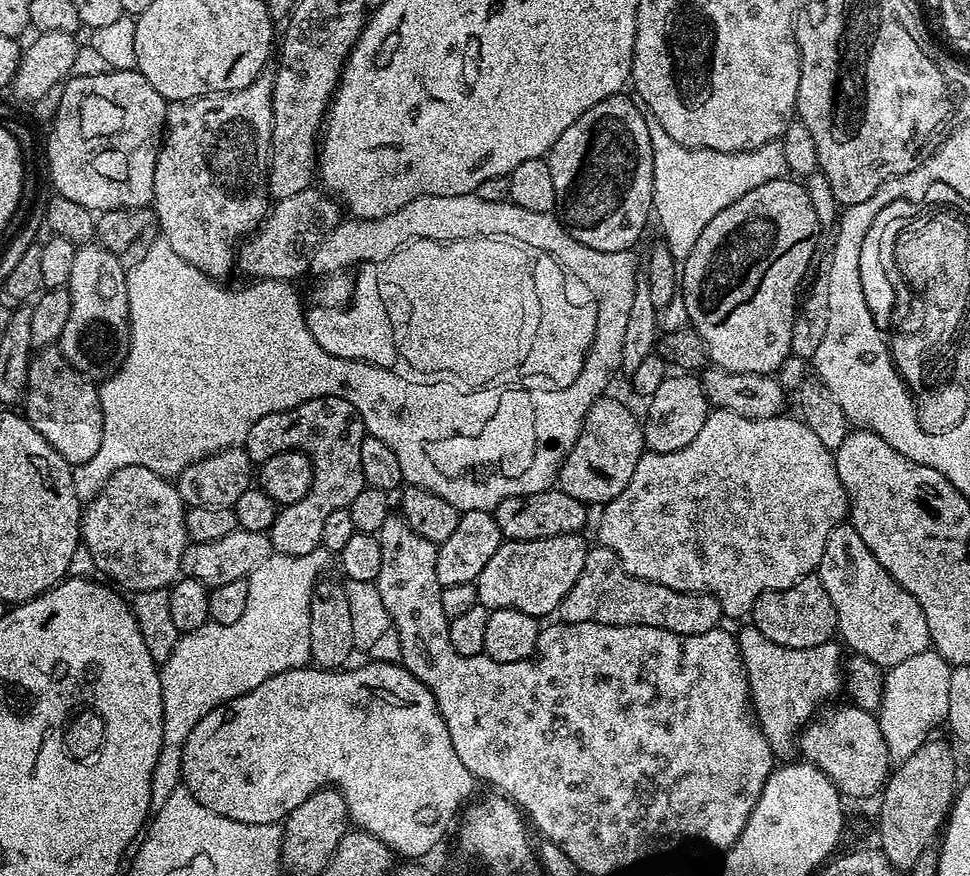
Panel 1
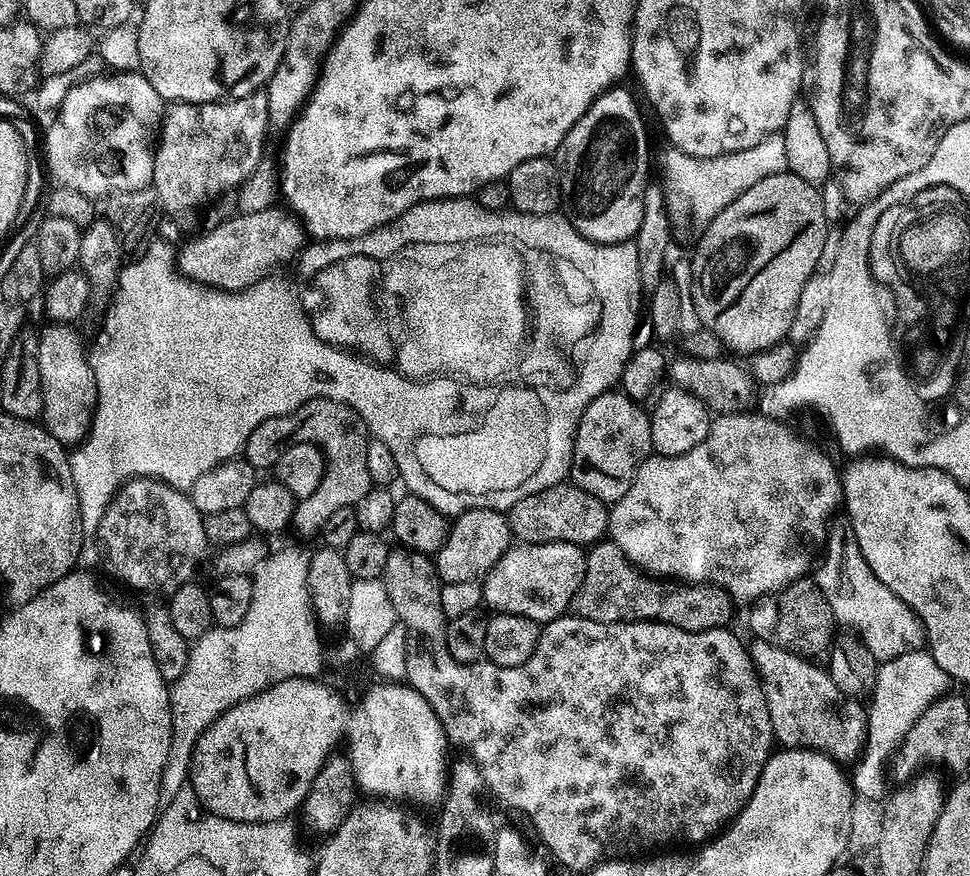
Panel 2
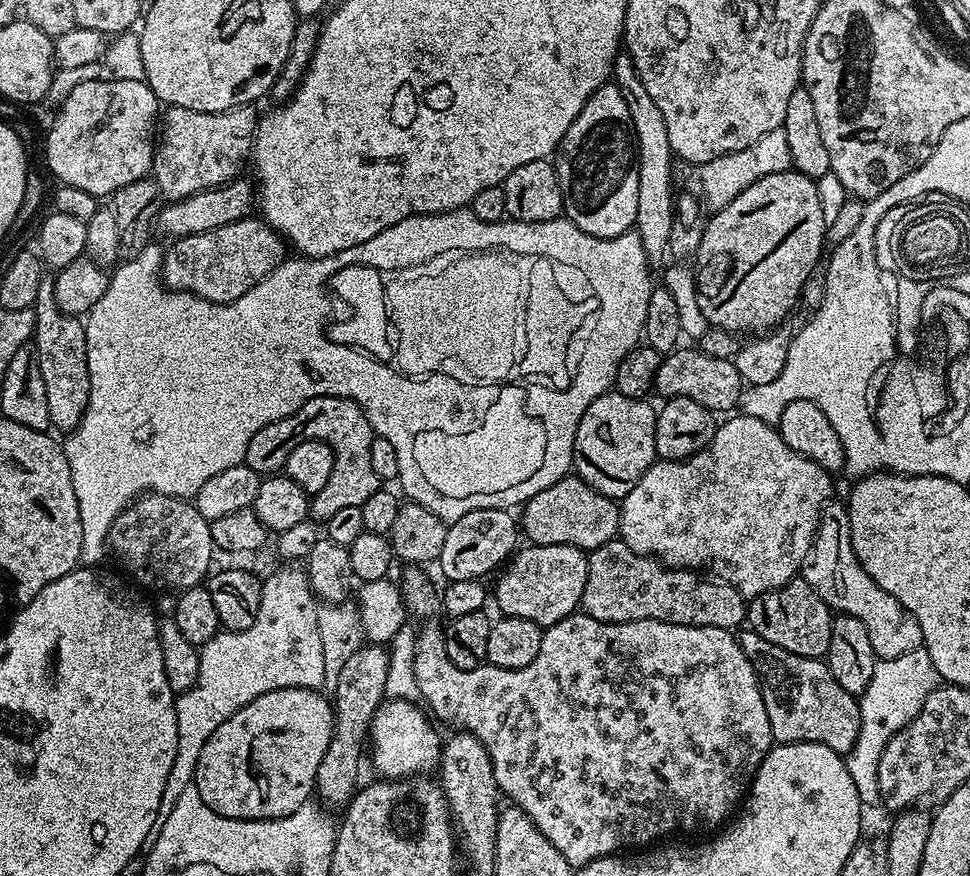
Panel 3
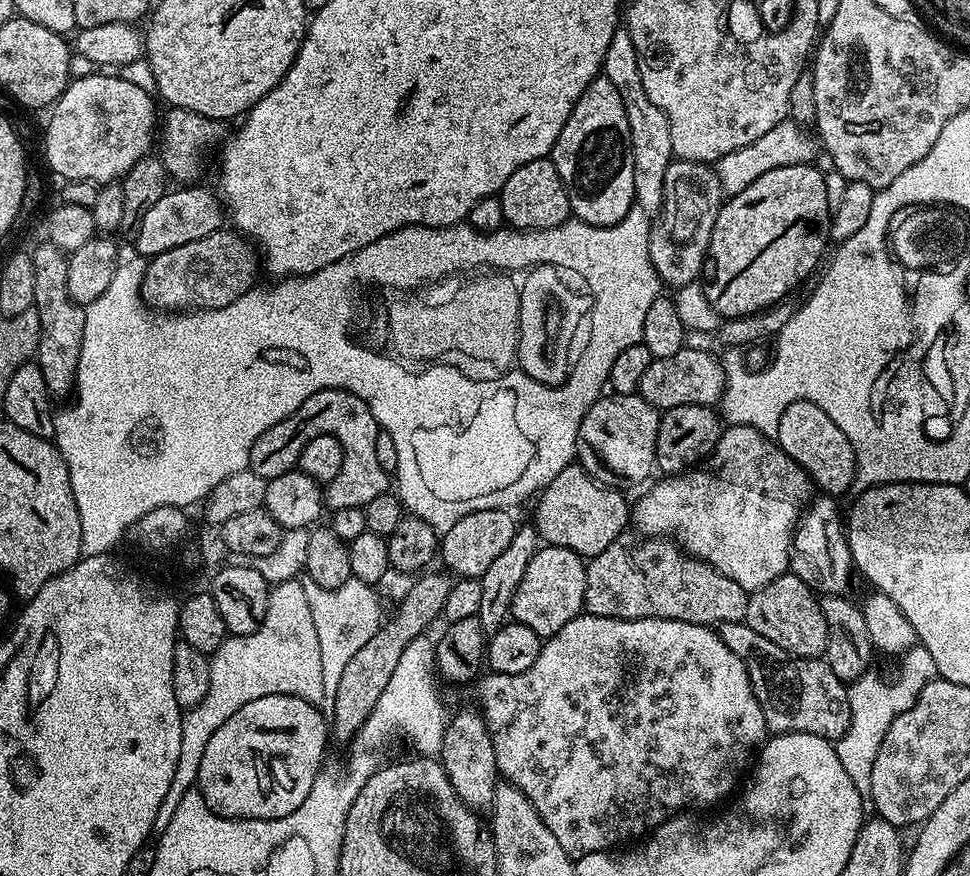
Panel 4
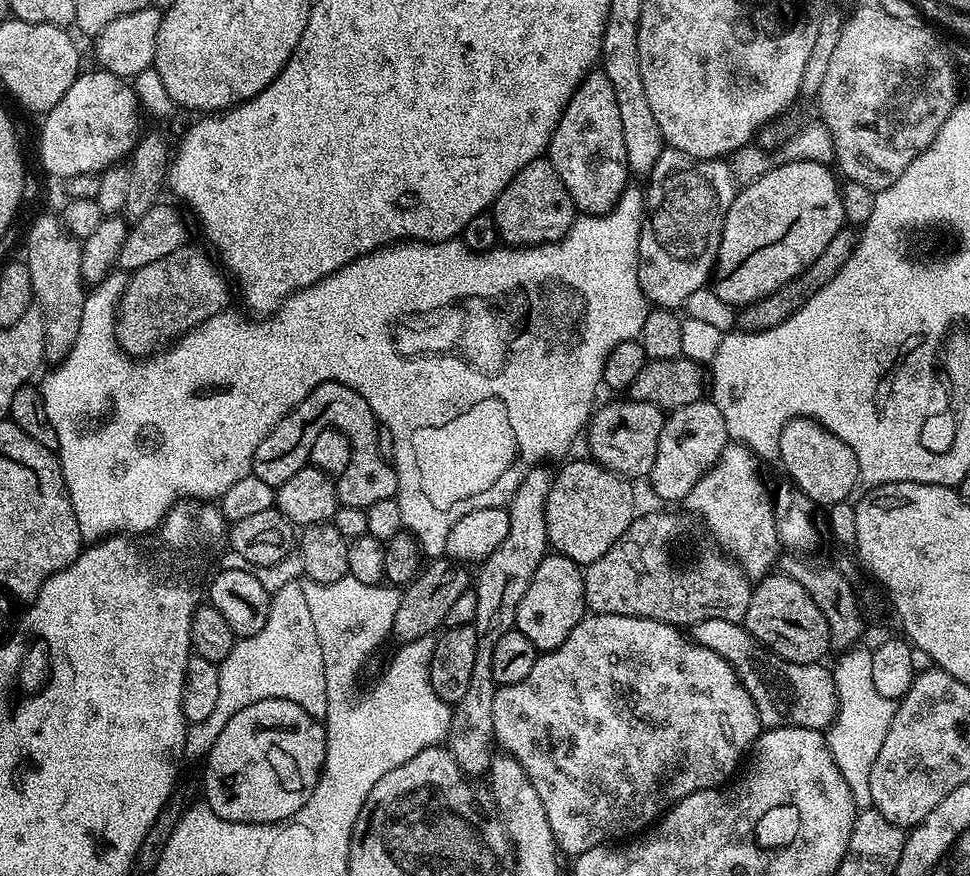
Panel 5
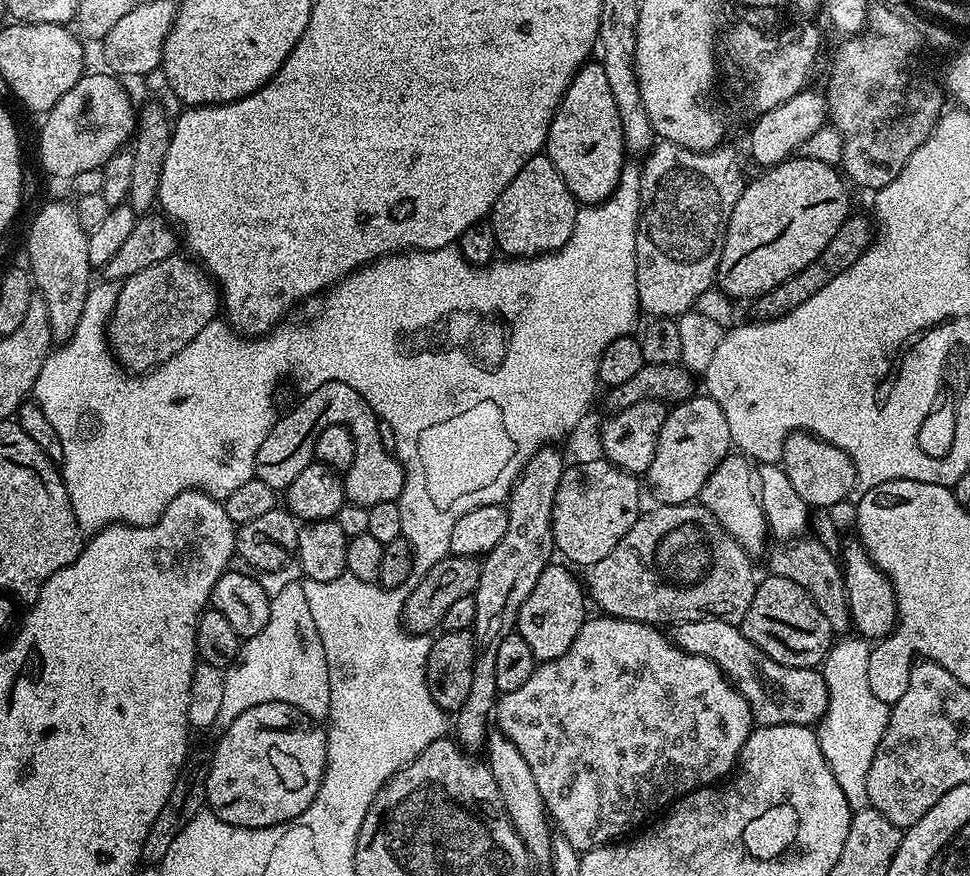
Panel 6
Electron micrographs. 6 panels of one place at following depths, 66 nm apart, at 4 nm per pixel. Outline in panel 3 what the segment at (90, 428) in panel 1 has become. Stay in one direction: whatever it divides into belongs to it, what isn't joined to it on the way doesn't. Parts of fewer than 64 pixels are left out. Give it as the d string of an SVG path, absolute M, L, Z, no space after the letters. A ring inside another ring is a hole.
M44 278L40 284L34 311L34 351L40 357L42 382L46 382L46 406L50 409L48 422L53 429L57 428L57 433L67 434L79 426L90 398L84 325L77 317L58 310L58 302L54 302L52 280L48 278Z

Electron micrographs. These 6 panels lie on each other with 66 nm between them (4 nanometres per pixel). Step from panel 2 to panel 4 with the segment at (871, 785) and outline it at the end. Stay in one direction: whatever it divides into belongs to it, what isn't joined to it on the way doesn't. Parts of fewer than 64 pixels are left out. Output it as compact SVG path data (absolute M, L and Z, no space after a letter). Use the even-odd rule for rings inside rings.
M919 646L912 648L899 657L900 669L893 680L883 680L875 676L872 670L851 681L848 688L850 702L850 726L846 734L835 741L838 762L842 762L842 770L850 774L850 779L861 795L861 804L865 810L874 809L874 798L870 790L870 773L874 771L874 758L878 758L878 746L882 746L882 738L886 738L886 730L890 730L890 722L898 718L914 702L918 702L918 694L922 694L922 686L937 679L938 673L934 666L934 657L930 650Z

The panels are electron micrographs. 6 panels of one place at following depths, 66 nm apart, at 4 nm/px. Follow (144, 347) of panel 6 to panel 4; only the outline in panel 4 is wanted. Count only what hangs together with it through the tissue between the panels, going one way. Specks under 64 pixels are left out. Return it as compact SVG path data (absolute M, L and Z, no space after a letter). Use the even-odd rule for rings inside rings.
M217 230L208 236L198 238L194 242L186 242L174 246L174 250L166 250L162 254L151 257L144 265L144 277L140 287L140 296L149 308L156 310L188 310L202 308L221 308L230 306L242 294L246 294L257 283L256 264L258 268L258 252L245 237L235 230Z

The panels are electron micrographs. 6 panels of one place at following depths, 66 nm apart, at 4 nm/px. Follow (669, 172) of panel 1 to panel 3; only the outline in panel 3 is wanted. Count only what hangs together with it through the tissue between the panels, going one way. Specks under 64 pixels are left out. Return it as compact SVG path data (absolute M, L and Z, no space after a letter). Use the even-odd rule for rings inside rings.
M778 127L762 134L762 138L758 138L758 142L746 146L746 150L727 152L710 162L699 165L695 169L697 188L695 191L707 207L709 204L709 209L725 208L730 201L738 198L738 194L742 194L742 190L746 190L746 186L754 186L754 182L758 182L758 178L766 178L770 174L782 174L792 167L786 134L783 127Z

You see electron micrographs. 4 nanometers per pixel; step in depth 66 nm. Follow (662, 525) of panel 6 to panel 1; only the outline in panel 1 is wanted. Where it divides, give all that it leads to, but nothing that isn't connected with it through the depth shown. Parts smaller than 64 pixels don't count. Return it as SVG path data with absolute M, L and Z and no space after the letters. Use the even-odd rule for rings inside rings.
M603 546L589 547L586 563L582 565L582 574L578 574L578 582L574 582L574 586L570 586L570 594L566 594L566 598L562 598L558 616L565 624L594 622L606 626L654 626L662 630L670 630L679 636L706 634L706 630L714 630L721 627L722 624L720 602L709 592L679 592L670 590L670 586L662 586L637 576L631 576L620 565L620 559L616 557L614 550Z

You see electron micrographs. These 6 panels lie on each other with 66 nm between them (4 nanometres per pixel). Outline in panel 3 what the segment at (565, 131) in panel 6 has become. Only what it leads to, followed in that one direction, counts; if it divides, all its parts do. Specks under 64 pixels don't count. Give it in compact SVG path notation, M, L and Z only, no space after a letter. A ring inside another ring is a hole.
M605 82L582 106L578 118L560 139L555 157L556 173L564 195L563 215L586 234L594 238L614 238L623 232L633 231L638 214L638 162L636 136L632 132L630 110L626 98L616 89L615 83Z

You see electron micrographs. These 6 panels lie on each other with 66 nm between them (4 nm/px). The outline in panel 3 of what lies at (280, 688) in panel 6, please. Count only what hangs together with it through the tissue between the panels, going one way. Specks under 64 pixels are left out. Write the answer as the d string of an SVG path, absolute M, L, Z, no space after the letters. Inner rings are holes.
M303 567L280 568L263 577L260 605L250 627L241 632L221 630L199 649L196 683L176 696L178 754L174 758L174 766L170 766L170 778L162 794L162 806L158 806L161 818L174 810L178 794L194 783L198 754L202 754L202 746L206 746L214 730L218 730L226 718L270 690L319 689L325 683L317 609L312 587L308 585L307 571Z

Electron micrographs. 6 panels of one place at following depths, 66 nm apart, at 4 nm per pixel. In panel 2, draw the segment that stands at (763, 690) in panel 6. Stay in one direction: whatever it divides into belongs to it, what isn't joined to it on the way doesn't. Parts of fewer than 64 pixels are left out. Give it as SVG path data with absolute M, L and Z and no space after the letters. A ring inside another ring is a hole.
M753 639L751 643L752 663L762 677L775 743L784 748L813 748L815 752L827 752L837 762L855 761L865 751L868 739L865 705L856 698L838 698L827 671L811 659L773 648L765 640Z

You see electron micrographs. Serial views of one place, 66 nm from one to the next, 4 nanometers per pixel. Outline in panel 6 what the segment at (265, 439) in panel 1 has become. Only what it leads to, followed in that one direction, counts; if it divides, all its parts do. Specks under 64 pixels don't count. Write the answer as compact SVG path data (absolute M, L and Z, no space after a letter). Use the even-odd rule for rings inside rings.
M326 382L313 392L303 397L301 404L296 404L288 413L281 415L273 424L270 434L266 434L266 442L258 446L257 461L264 460L300 460L308 462L316 455L318 434L331 424L344 424L352 429L352 436L360 436L360 444L364 440L372 440L372 500L378 502L399 501L404 485L404 467L390 451L389 445L382 442L382 434L378 434L378 419L374 409L346 382Z

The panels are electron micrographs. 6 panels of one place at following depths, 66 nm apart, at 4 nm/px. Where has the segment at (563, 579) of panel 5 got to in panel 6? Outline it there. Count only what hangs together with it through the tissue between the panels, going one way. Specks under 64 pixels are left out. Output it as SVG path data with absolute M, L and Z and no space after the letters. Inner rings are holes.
M550 562L542 570L538 582L534 582L534 590L530 590L530 598L522 602L522 610L516 619L515 631L519 632L522 638L526 638L526 646L530 646L538 662L556 660L562 654L566 654L574 638L582 630L586 619L586 613L584 613L586 592L581 581L580 584L576 581L571 567L556 563Z

